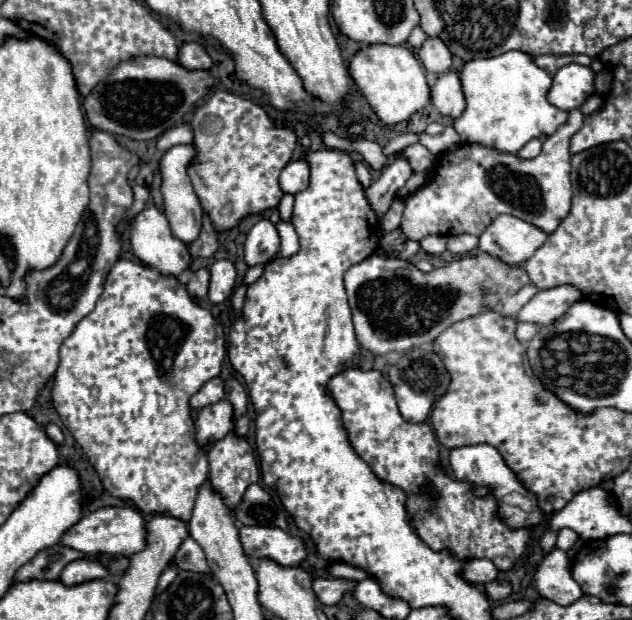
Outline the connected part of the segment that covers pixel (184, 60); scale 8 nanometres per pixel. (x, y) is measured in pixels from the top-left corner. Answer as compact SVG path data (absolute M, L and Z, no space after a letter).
M186 44L180 48L180 64L188 70L212 70L214 64L200 44Z

